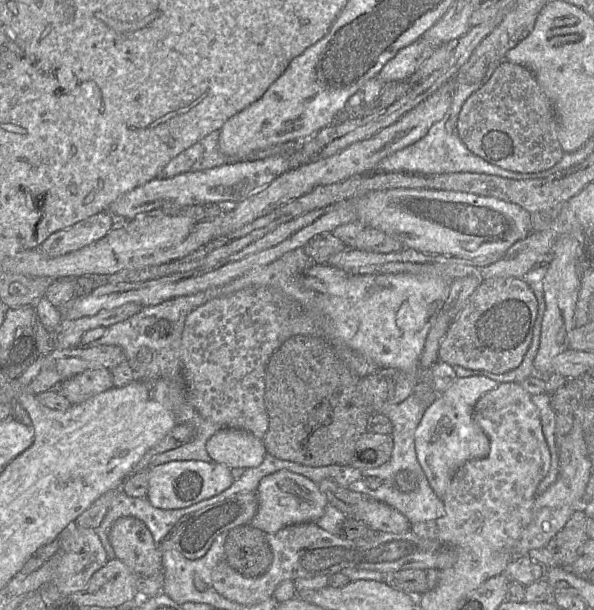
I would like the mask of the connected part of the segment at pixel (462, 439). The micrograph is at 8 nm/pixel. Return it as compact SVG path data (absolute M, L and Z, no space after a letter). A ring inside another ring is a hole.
M484 376L457 377L453 384L443 391L423 414L415 430L415 451L431 489L441 500L453 475L463 464L470 460L484 458L489 454L489 438L474 420L473 410L477 401L499 384L497 381Z

